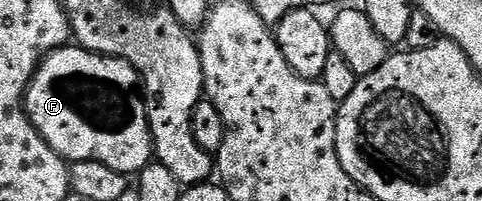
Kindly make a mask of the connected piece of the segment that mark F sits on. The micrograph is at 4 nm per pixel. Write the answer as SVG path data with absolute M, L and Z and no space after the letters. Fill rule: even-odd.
M73 44L56 51L52 57L41 63L36 76L33 77L33 85L30 86L28 94L25 95L25 111L29 113L29 119L39 132L39 136L43 136L43 140L47 140L50 148L70 164L98 162L99 164L107 164L107 168L115 168L115 172L120 174L137 176L154 161L153 132L149 127L149 112L146 99L143 97L142 87L139 85L139 75L134 66L130 62L124 62L122 58L106 58L103 54L93 54L90 50L82 50Z

